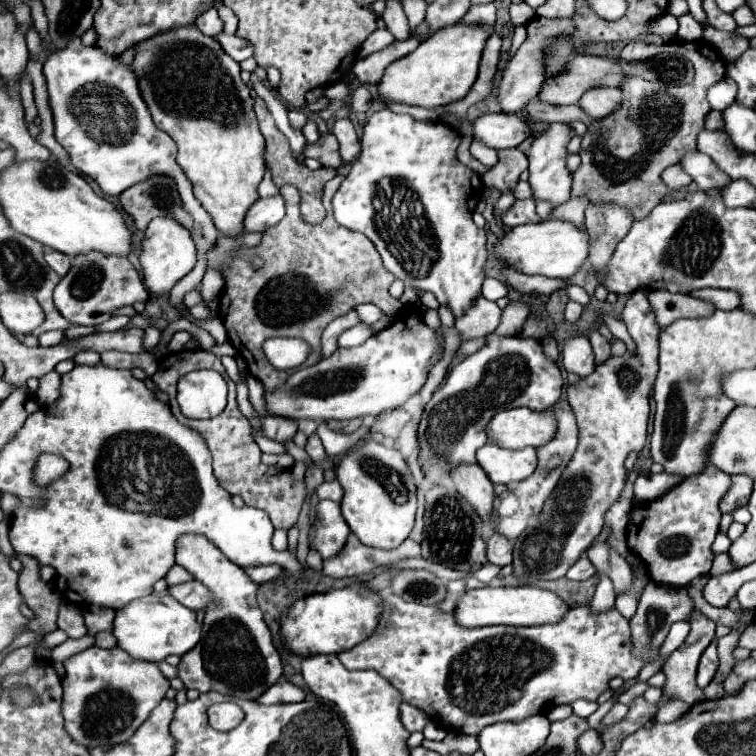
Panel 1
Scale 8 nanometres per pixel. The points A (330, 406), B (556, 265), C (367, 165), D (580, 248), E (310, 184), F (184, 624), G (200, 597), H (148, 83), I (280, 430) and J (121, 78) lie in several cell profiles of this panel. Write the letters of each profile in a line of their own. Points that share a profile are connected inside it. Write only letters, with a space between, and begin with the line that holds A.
A
B D
C
E
F
G
H
I
J

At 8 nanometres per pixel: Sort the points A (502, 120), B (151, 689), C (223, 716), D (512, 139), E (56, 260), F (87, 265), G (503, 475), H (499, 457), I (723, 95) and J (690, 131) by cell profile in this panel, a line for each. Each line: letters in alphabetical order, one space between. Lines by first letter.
A D
B
C
E
F
G H
I
J

